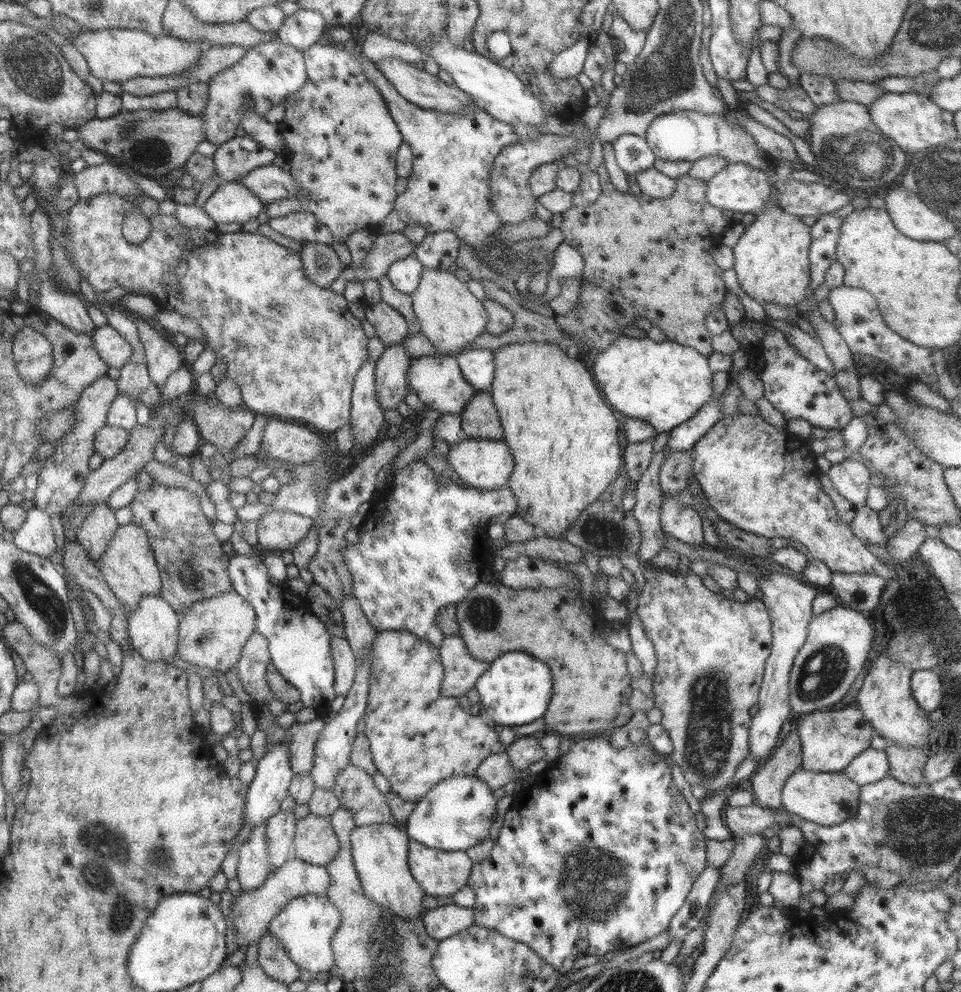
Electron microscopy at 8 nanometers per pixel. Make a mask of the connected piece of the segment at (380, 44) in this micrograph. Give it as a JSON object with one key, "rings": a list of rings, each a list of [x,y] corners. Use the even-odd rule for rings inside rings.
{"rings":[[[367,31],[362,42],[363,55],[372,62],[380,62],[385,58],[399,58],[405,63],[415,64],[419,60],[425,60],[424,54],[418,50],[418,46],[412,43],[401,43],[385,34]]]}

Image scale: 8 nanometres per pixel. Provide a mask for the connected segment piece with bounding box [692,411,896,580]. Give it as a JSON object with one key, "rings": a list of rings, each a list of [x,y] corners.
{"rings":[[[739,411],[732,416],[720,418],[719,422],[716,422],[714,427],[708,430],[708,433],[693,446],[692,450],[693,476],[698,480],[705,498],[710,503],[710,506],[719,514],[721,520],[729,522],[746,532],[757,534],[758,536],[769,539],[784,537],[798,541],[809,549],[810,559],[825,562],[825,565],[828,566],[832,572],[840,572],[840,574],[870,574],[873,576],[882,576],[882,578],[886,580],[896,578],[895,567],[882,562],[871,550],[868,550],[866,543],[852,532],[850,525],[840,521],[838,515],[836,515],[836,509],[834,509],[832,499],[830,499],[830,496],[822,489],[822,485],[820,484],[819,477],[824,471],[820,470],[815,463],[816,454],[811,450],[811,440],[796,437],[788,432],[787,429],[776,429],[776,427],[766,422],[760,414],[749,415]]]}

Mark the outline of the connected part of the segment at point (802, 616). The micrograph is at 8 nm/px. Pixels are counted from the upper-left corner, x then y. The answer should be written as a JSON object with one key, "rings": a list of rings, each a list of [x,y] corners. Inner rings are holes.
{"rings":[[[771,572],[758,579],[760,590],[764,592],[762,602],[766,605],[771,618],[772,644],[771,653],[765,664],[763,679],[759,688],[759,710],[751,718],[749,728],[749,756],[765,760],[771,756],[782,732],[782,724],[786,722],[792,710],[789,703],[789,678],[795,656],[799,653],[807,639],[807,626],[812,620],[812,603],[821,589],[802,582],[793,576]]]}

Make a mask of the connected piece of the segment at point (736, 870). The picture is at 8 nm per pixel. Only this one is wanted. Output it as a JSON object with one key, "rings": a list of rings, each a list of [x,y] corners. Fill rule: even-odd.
{"rings":[[[750,833],[735,836],[734,840],[736,844],[733,847],[730,860],[727,860],[724,866],[719,869],[722,874],[720,881],[718,881],[718,887],[716,887],[719,891],[728,888],[736,881],[745,882],[745,876],[751,866],[768,845],[768,840],[763,837],[763,834]]]}

